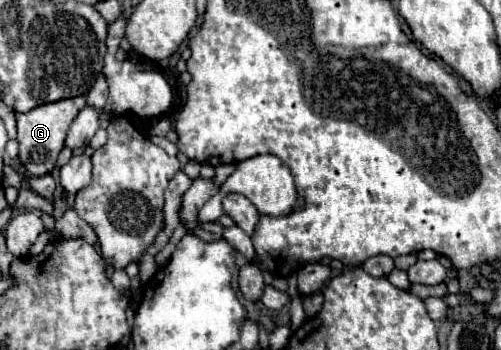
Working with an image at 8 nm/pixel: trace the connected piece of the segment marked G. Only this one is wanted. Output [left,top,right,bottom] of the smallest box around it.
[16,96,86,176]

